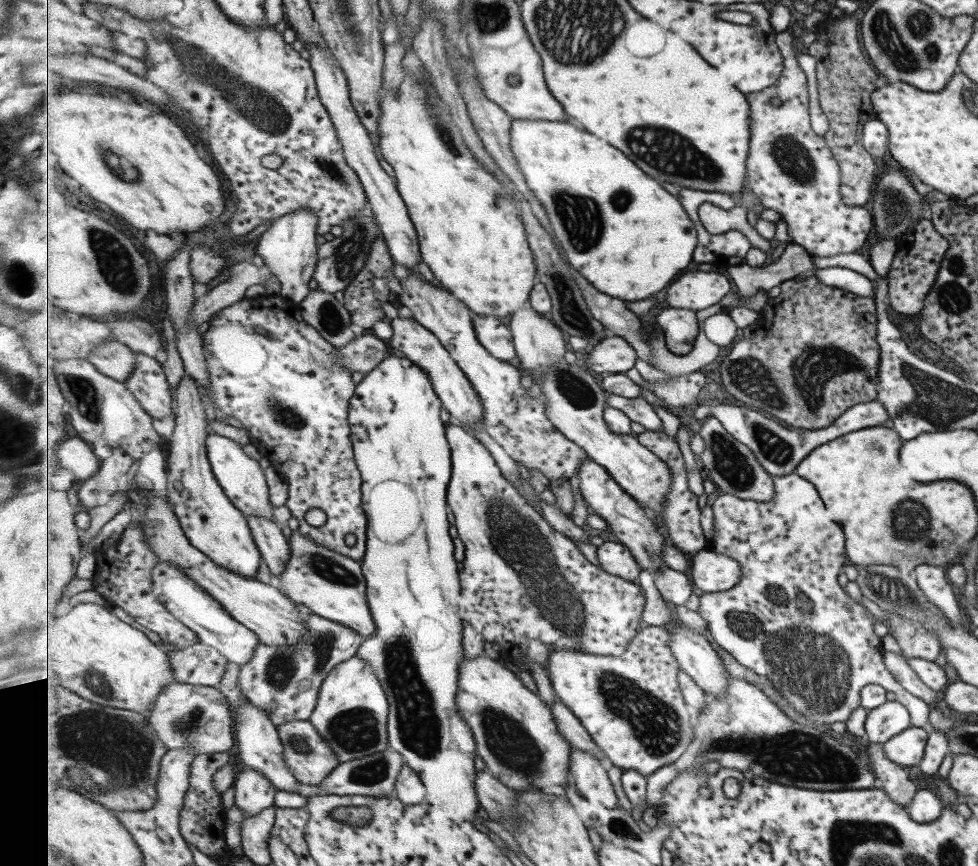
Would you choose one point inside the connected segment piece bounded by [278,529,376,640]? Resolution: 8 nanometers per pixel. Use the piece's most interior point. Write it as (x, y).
(332, 585)

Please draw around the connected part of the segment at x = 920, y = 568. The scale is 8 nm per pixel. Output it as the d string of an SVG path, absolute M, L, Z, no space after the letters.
M923 563L915 566L911 574L914 575L919 590L945 614L945 618L948 618L952 625L961 627L957 601L942 567Z

